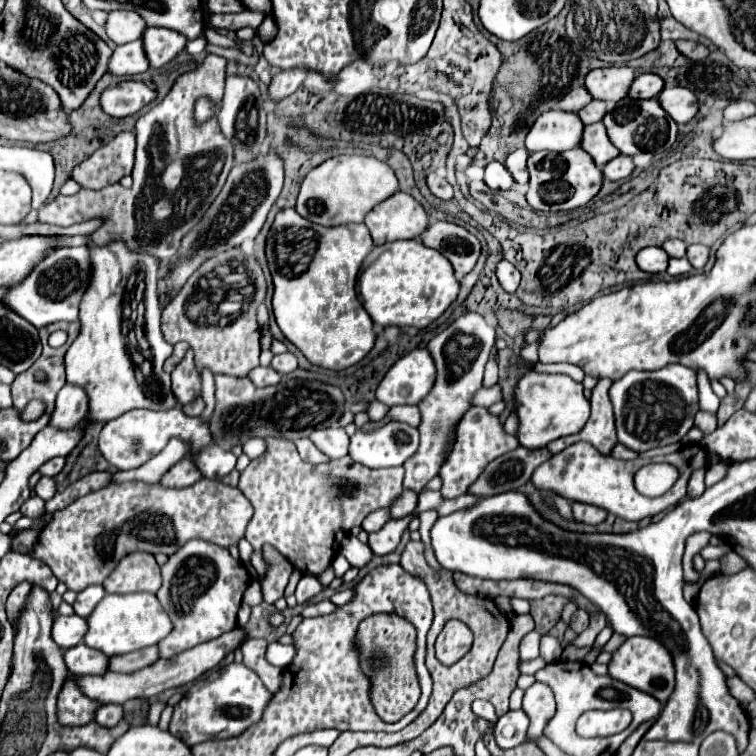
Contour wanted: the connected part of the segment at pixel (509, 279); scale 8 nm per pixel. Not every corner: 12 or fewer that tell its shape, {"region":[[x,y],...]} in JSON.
{"region":[[511,262],[497,264],[497,280],[513,294],[521,274]]}

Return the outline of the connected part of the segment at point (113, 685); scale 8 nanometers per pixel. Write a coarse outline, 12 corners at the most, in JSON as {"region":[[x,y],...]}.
{"region":[[243,630],[133,672],[75,676],[99,704],[125,704],[195,682]]}

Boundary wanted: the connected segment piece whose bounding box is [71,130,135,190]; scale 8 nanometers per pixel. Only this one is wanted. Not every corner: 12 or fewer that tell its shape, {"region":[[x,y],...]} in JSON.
{"region":[[135,130],[119,132],[71,170],[89,190],[129,176]]}

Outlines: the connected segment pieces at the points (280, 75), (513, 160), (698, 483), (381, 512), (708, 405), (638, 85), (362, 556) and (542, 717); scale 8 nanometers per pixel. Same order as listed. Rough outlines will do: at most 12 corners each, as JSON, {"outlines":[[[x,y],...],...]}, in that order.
{"outlines":[[[301,68],[279,70],[269,86],[273,102],[293,94],[305,80]],[[525,148],[507,156],[507,170],[517,184],[527,184]],[[705,468],[695,470],[689,478],[689,490],[701,496],[705,486]],[[379,508],[363,520],[367,532],[377,532],[393,520],[389,508]],[[699,374],[701,410],[715,414],[719,398],[711,390],[709,376]],[[641,74],[627,96],[649,100],[659,96],[663,80],[657,74]],[[349,534],[341,544],[341,554],[351,566],[363,568],[373,554],[369,546]],[[547,684],[525,690],[523,710],[531,718],[529,736],[541,736],[555,714]]]}

